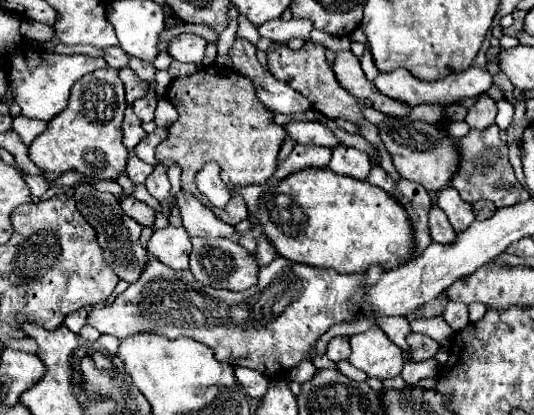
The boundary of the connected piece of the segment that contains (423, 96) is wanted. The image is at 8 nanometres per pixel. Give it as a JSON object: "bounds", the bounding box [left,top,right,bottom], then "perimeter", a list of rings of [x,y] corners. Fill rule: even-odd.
{"bounds":[374,66,492,108],"perimeter":[[[470,66],[468,70],[464,72],[456,72],[456,74],[450,74],[442,80],[436,80],[436,82],[422,82],[418,78],[414,78],[408,70],[404,68],[396,68],[394,72],[380,72],[380,76],[374,80],[374,86],[388,98],[392,100],[398,100],[398,102],[404,102],[408,104],[410,108],[418,106],[418,104],[438,104],[438,106],[448,106],[448,104],[454,104],[458,100],[464,100],[464,98],[476,98],[480,94],[484,94],[490,86],[492,86],[492,76],[488,70],[482,70],[482,68],[476,68],[476,66]]]}

